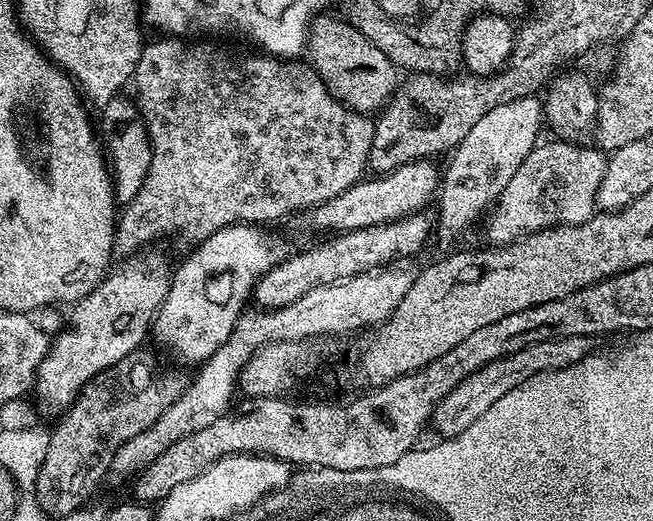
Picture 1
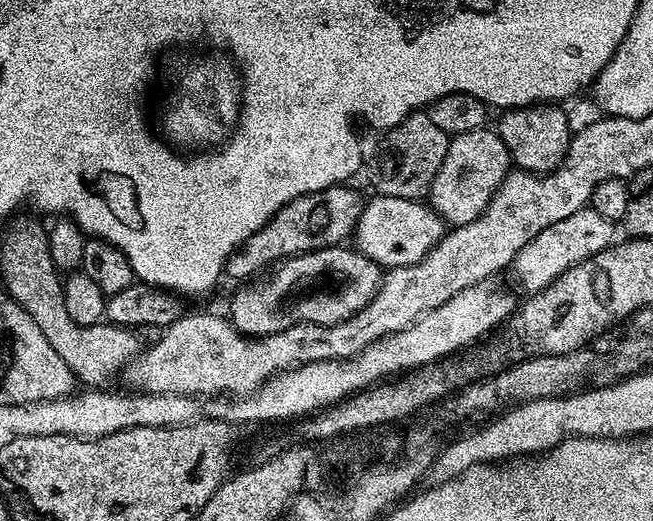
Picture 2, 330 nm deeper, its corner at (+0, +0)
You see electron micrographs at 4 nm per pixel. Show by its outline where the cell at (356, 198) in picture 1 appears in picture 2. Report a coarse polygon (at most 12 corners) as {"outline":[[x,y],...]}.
{"outline":[[499,131],[451,137],[430,189],[445,225],[477,220],[510,171]]}

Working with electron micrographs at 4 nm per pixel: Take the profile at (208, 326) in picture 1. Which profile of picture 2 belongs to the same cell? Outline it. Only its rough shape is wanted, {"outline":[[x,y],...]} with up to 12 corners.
{"outline":[[379,194],[357,252],[381,269],[417,264],[444,236],[427,203]]}

